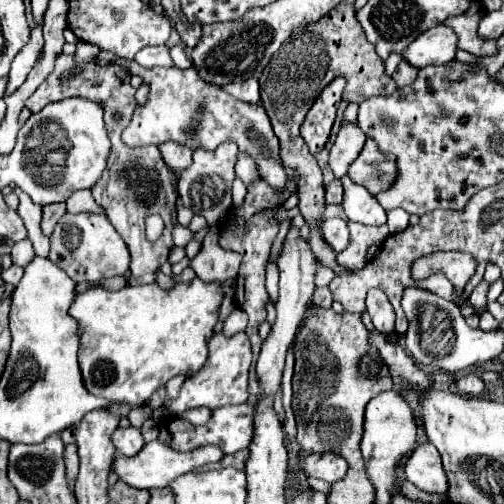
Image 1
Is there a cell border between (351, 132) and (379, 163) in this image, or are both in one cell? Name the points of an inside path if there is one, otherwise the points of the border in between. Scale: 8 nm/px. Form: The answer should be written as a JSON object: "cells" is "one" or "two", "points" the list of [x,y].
{"cells":"two","points":[[348,175],[349,166],[351,166],[351,164],[357,159],[357,156],[359,156],[360,151],[363,149],[363,146],[365,145],[366,136]]}

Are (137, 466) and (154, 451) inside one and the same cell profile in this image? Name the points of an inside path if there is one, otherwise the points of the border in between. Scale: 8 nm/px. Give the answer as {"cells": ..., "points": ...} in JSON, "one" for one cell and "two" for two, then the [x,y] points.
{"cells":"one","points":[[151,467]]}

